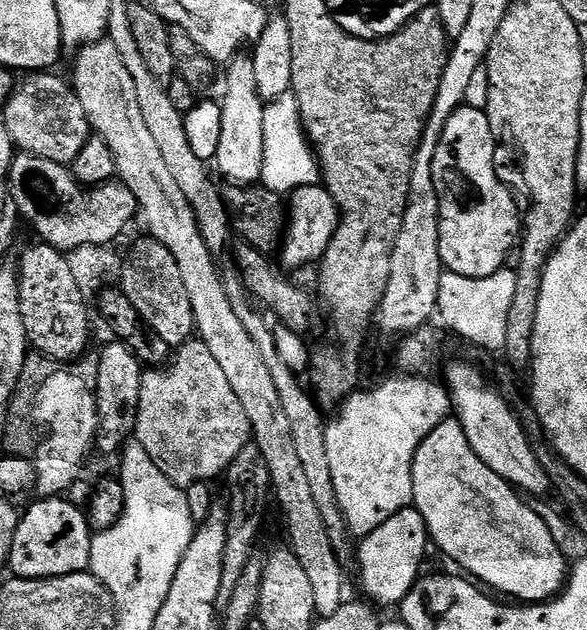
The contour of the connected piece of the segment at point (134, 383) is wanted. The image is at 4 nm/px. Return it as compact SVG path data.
M113 340L110 346L101 350L101 359L97 362L97 436L96 449L105 454L120 455L129 445L137 429L137 409L141 395L141 376L143 364L134 356L132 350L120 340Z

